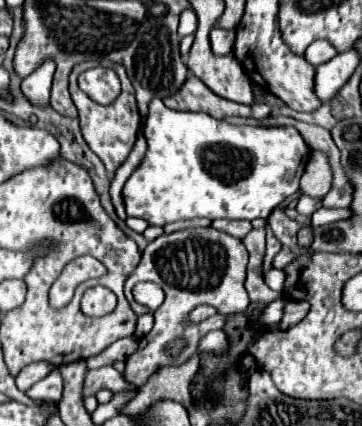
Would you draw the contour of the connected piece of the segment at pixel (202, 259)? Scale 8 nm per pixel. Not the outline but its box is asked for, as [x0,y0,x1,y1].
[123,227,250,385]

